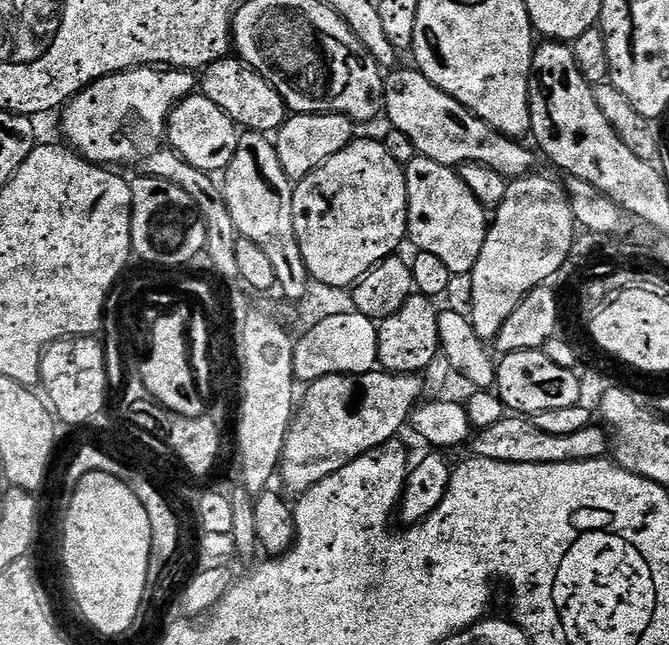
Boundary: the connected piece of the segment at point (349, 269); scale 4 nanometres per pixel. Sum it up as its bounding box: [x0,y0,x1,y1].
[292,139,408,289]

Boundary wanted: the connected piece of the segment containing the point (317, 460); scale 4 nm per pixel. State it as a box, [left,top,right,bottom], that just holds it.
[278,370,424,494]

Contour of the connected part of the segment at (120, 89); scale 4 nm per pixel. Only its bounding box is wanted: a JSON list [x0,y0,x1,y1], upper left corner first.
[63,66,197,166]

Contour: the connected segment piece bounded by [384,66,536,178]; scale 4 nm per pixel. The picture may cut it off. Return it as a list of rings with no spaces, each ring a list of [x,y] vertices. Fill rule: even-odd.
[[[400,66],[387,73],[384,82],[384,106],[386,116],[392,119],[390,121],[391,127],[407,134],[414,142],[419,155],[430,158],[439,164],[449,166],[485,164],[494,170],[498,170],[498,174],[509,178],[527,176],[535,169],[532,167],[536,164],[536,156],[524,145],[524,142],[510,136],[503,136],[502,133],[494,131],[485,120],[475,116],[470,109],[459,104],[453,96],[446,94],[441,88],[429,82],[419,70],[409,68]]]

